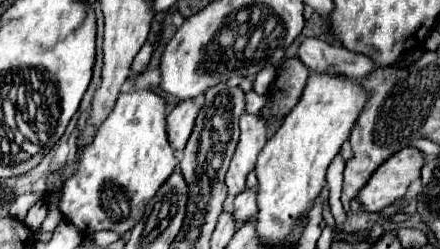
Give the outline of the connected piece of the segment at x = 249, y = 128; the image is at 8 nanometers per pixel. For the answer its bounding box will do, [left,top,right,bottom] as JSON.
[226,113,268,201]

